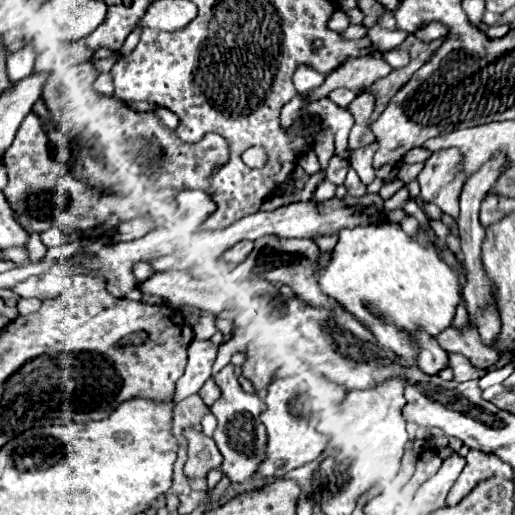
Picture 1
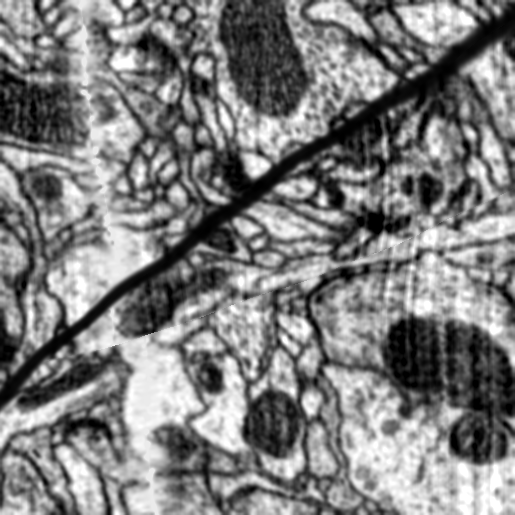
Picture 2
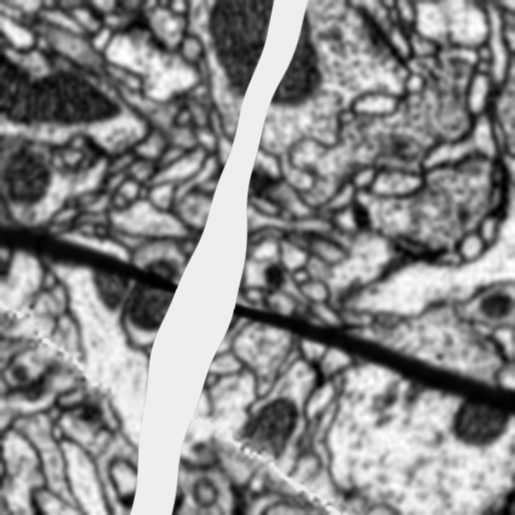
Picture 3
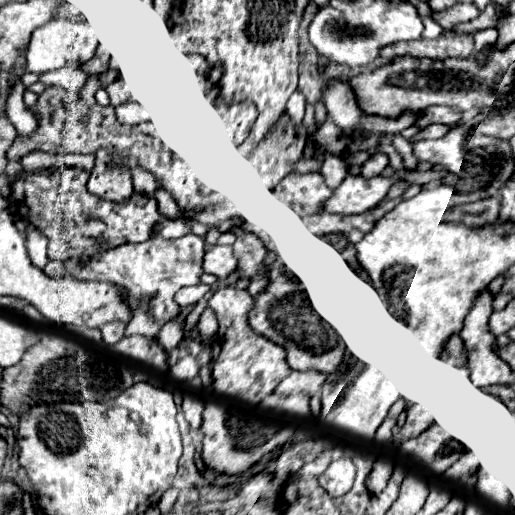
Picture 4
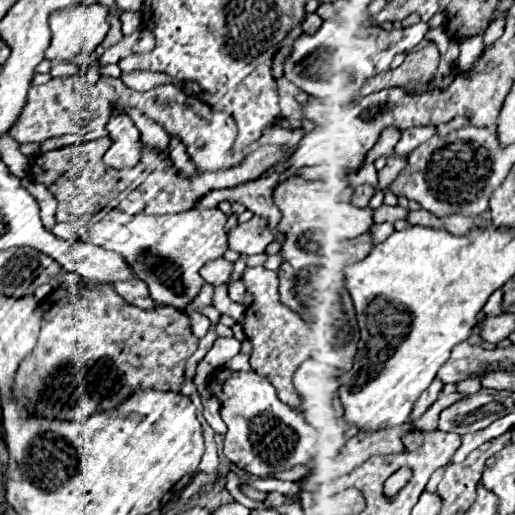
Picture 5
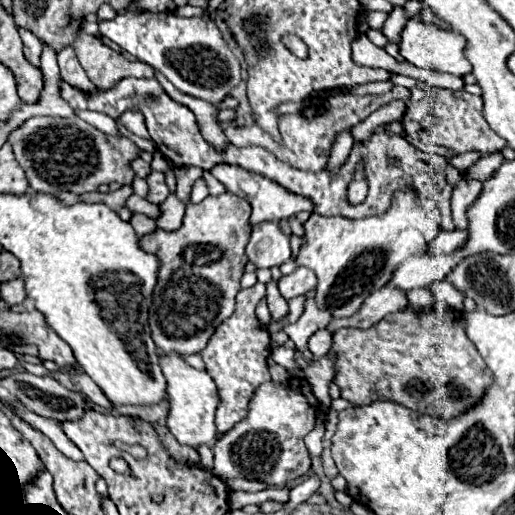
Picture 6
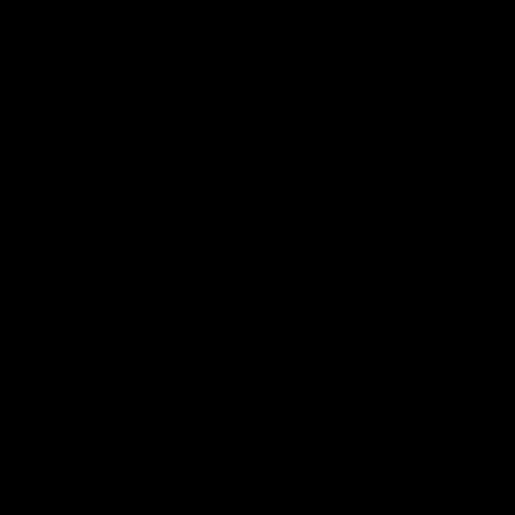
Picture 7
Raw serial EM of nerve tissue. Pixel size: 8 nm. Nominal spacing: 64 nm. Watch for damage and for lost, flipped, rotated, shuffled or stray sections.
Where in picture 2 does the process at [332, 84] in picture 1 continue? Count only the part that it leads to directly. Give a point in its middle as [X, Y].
[148, 84]

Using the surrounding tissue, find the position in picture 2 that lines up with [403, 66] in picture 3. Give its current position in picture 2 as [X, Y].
[389, 72]

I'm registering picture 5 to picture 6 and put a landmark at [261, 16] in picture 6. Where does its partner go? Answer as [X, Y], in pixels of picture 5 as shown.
[246, 6]

